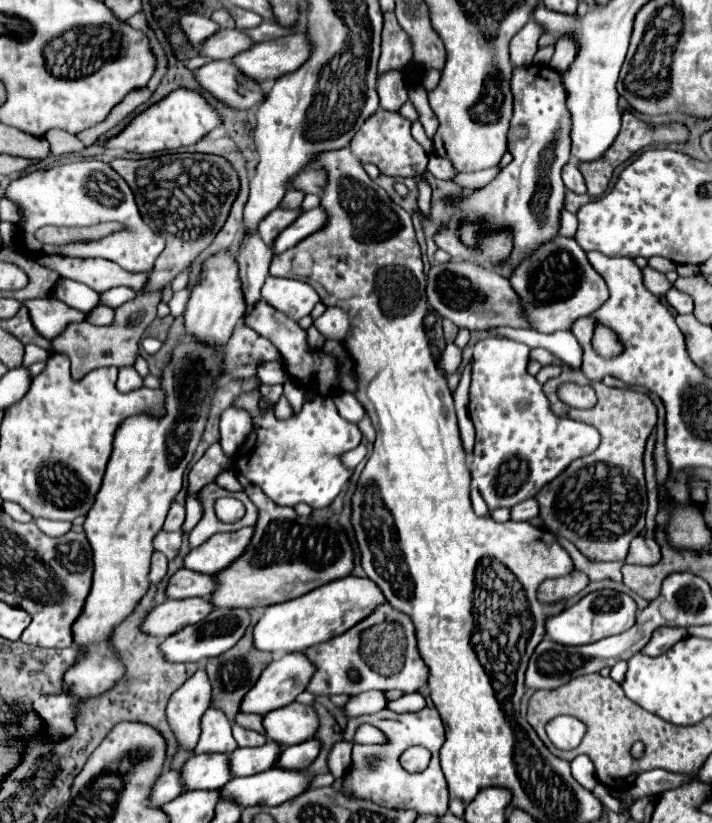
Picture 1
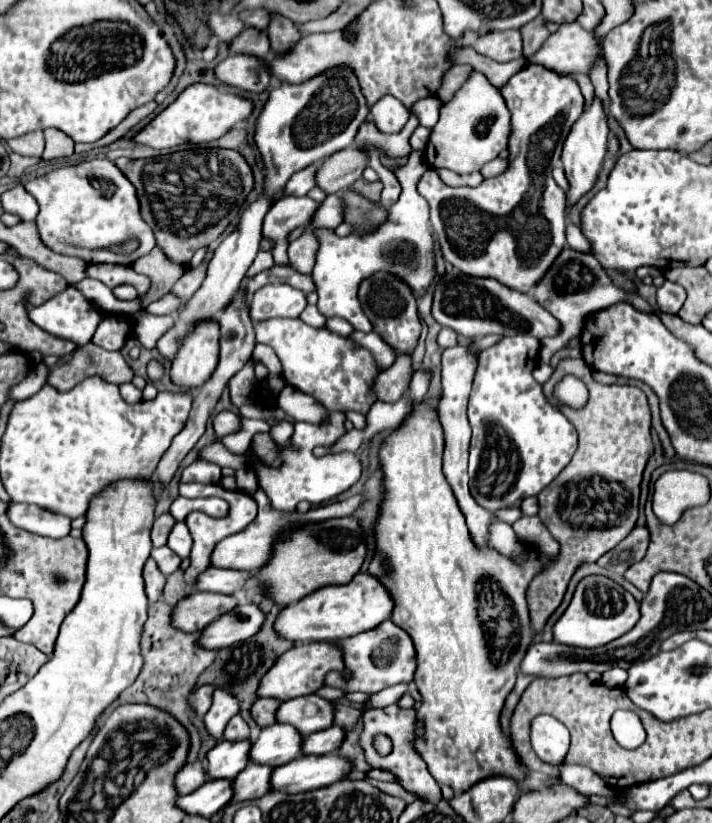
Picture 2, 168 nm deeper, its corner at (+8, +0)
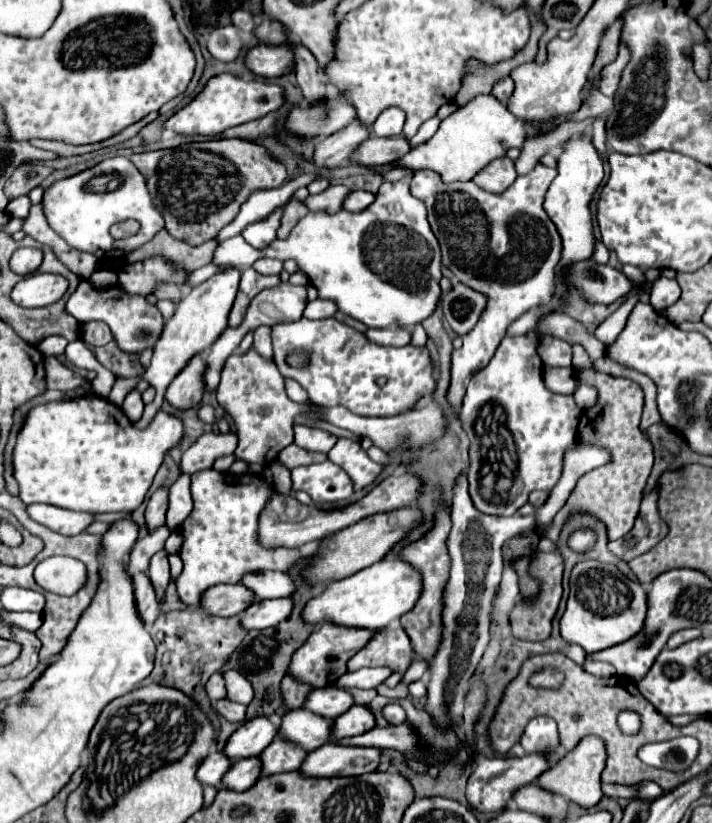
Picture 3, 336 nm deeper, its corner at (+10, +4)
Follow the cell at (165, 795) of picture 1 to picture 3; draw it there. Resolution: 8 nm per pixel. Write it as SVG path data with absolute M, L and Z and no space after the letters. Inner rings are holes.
M212 748L210 754L208 754L208 758L200 764L196 776L198 776L198 780L200 780L204 786L208 786L208 784L218 786L230 766L232 766L232 760L230 760L228 756L224 756L224 752L222 752L220 748Z

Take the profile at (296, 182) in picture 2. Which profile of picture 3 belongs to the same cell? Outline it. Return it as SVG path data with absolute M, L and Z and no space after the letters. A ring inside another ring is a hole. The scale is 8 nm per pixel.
M356 118L352 124L348 124L344 130L316 142L314 152L314 164L318 168L330 168L340 166L346 160L352 158L356 148L370 138L370 130Z

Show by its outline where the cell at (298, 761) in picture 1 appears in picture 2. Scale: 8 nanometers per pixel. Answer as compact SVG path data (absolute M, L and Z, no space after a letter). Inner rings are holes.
M330 726L328 730L314 732L302 740L302 754L304 756L324 756L338 750L344 740L344 730L338 726Z

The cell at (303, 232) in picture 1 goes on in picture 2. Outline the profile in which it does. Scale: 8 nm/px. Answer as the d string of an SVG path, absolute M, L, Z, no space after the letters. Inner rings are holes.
M330 194L318 206L318 212L314 212L314 220L310 222L310 226L306 226L306 230L310 232L318 228L334 230L338 224L342 224L342 200L336 194Z

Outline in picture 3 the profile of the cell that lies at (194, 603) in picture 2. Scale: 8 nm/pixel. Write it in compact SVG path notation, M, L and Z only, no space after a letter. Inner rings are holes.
M218 584L204 592L202 608L214 616L238 616L252 602L256 594L244 584Z

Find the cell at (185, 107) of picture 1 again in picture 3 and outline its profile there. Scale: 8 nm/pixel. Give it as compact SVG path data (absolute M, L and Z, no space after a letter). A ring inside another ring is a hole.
M218 74L208 80L206 88L182 110L178 110L168 122L164 122L164 128L170 128L180 134L204 134L204 136L216 136L226 128L258 120L266 116L268 112L274 112L282 108L284 104L284 88L272 82L244 82L234 74Z

